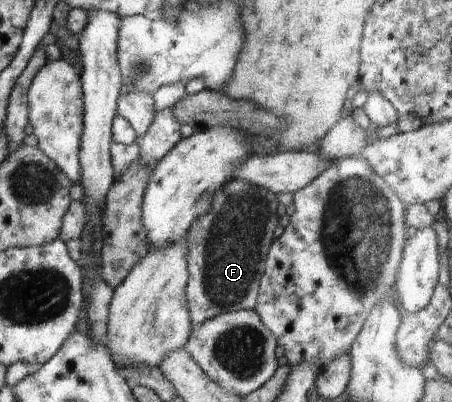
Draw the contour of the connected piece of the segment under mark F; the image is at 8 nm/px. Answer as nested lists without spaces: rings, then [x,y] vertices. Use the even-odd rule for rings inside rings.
[[[232,178],[211,198],[211,210],[191,224],[186,236],[189,279],[185,295],[192,329],[219,314],[255,308],[260,277],[265,269],[262,263],[266,260],[269,246],[275,240],[273,228],[278,224],[277,205],[276,195],[266,188]]]

